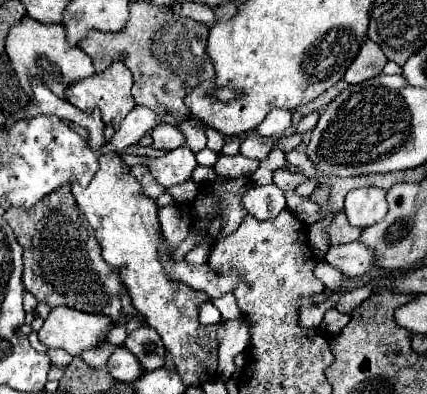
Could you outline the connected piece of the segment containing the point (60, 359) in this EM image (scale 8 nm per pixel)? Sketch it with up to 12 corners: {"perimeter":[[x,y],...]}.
{"perimeter":[[47,350],[51,364],[67,366],[73,356],[65,350]]}

